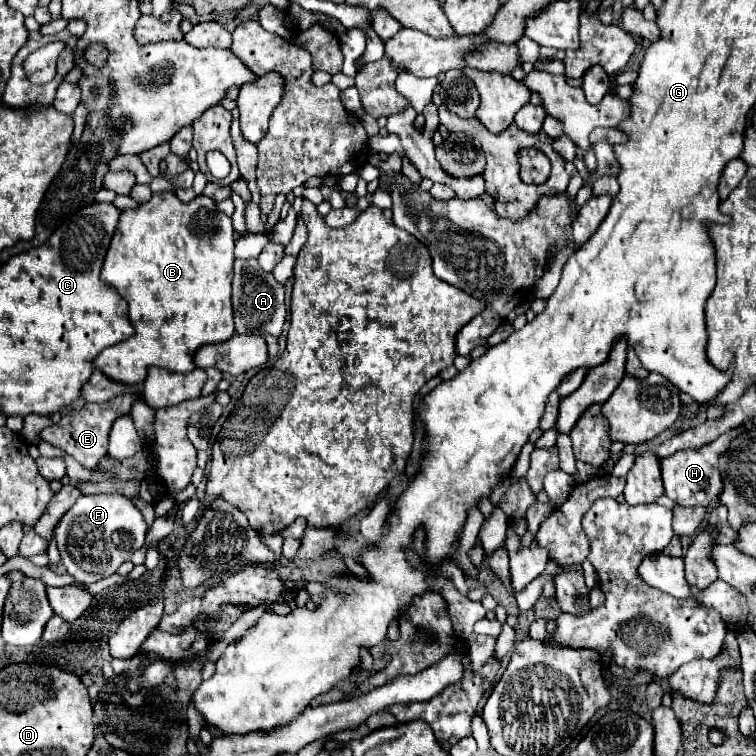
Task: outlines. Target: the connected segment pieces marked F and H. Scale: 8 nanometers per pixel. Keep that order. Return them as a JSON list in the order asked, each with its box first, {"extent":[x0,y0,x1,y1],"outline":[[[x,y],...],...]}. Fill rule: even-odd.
[{"extent":[54,493,148,581],"outline":[[[100,493],[80,497],[72,509],[62,515],[54,535],[68,573],[86,581],[86,573],[92,573],[94,579],[114,575],[116,569],[144,545],[146,533],[148,525],[130,499],[118,493]]]},{"extent":[660,425,746,507],"outline":[[[740,425],[736,429],[726,431],[716,441],[706,443],[706,445],[702,445],[698,449],[678,451],[674,455],[668,455],[666,459],[660,459],[662,479],[664,479],[664,493],[676,505],[686,505],[686,507],[702,505],[702,507],[710,507],[712,501],[716,501],[718,495],[722,493],[722,475],[718,471],[718,459],[722,457],[722,451],[726,451],[726,447],[730,447],[730,439],[734,439],[738,435],[744,435],[744,431],[746,431],[746,427]]]}]

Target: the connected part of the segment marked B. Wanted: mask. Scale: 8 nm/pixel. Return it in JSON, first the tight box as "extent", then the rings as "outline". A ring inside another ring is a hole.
{"extent":[94,191,236,385],"outline":[[[174,191],[154,193],[152,199],[136,209],[122,209],[114,239],[110,241],[104,265],[102,281],[118,291],[130,307],[130,321],[134,327],[134,337],[104,349],[96,359],[94,367],[108,375],[112,381],[126,385],[140,385],[146,379],[146,367],[158,365],[172,371],[192,371],[192,355],[212,343],[224,343],[234,335],[234,319],[230,305],[230,283],[232,283],[232,263],[234,263],[234,243],[236,231],[232,219],[218,211],[216,201],[198,195],[190,203],[182,203]]]}

